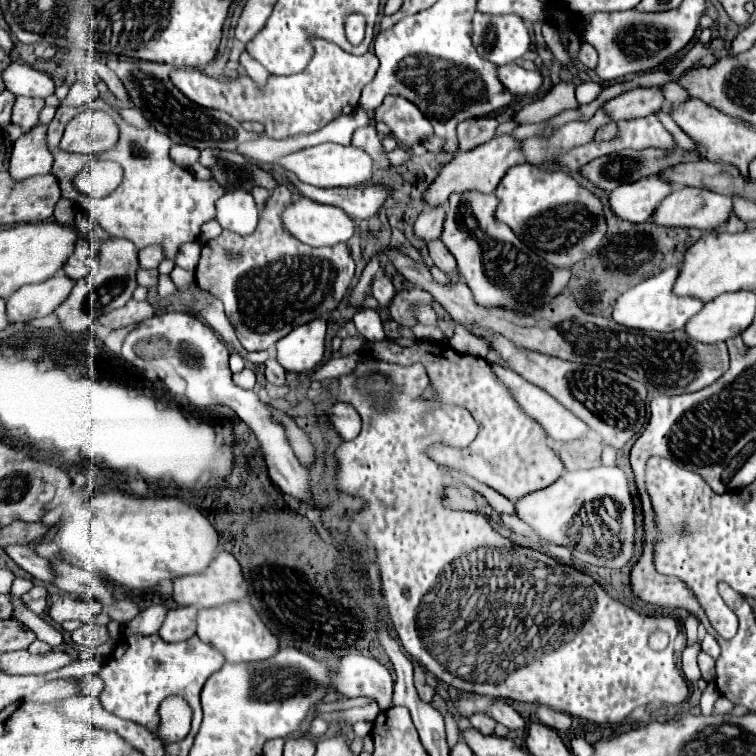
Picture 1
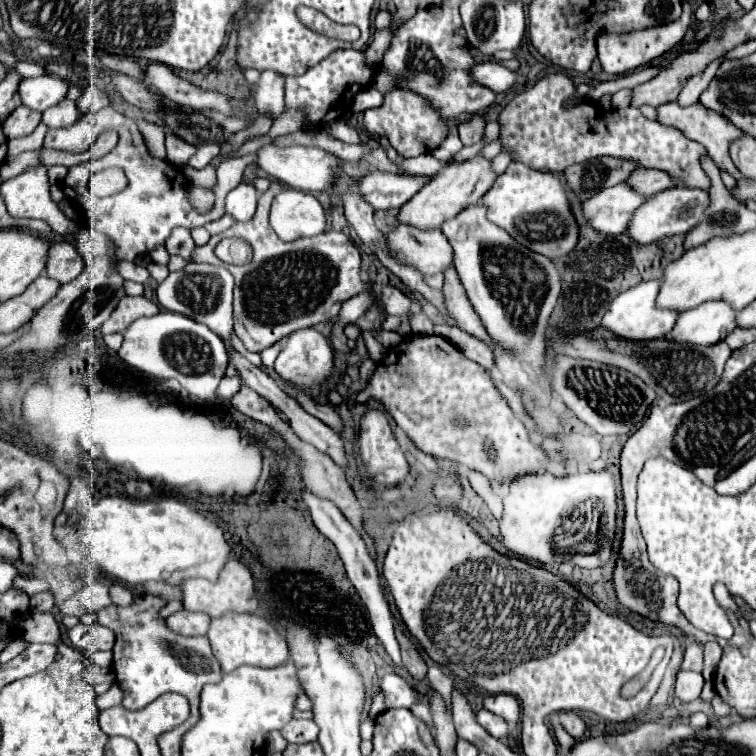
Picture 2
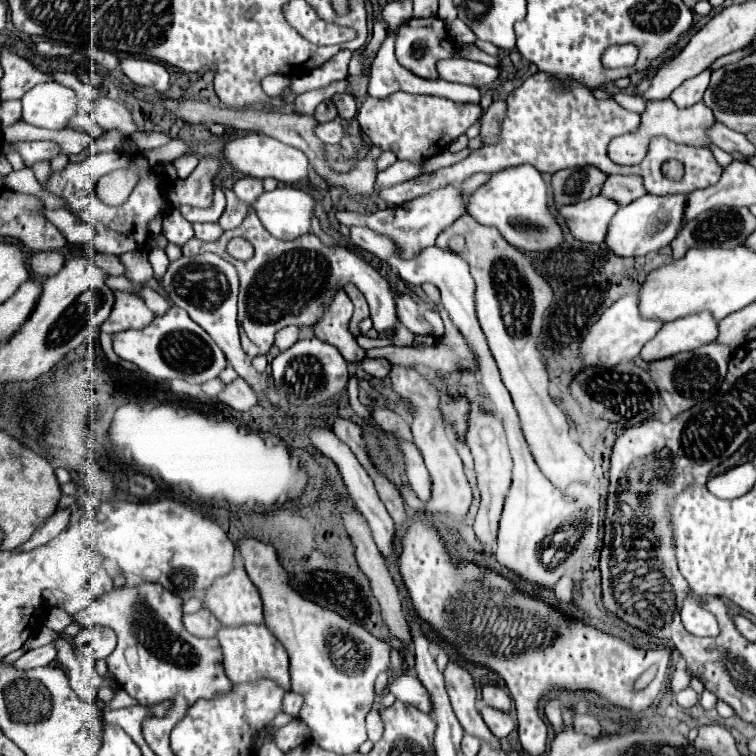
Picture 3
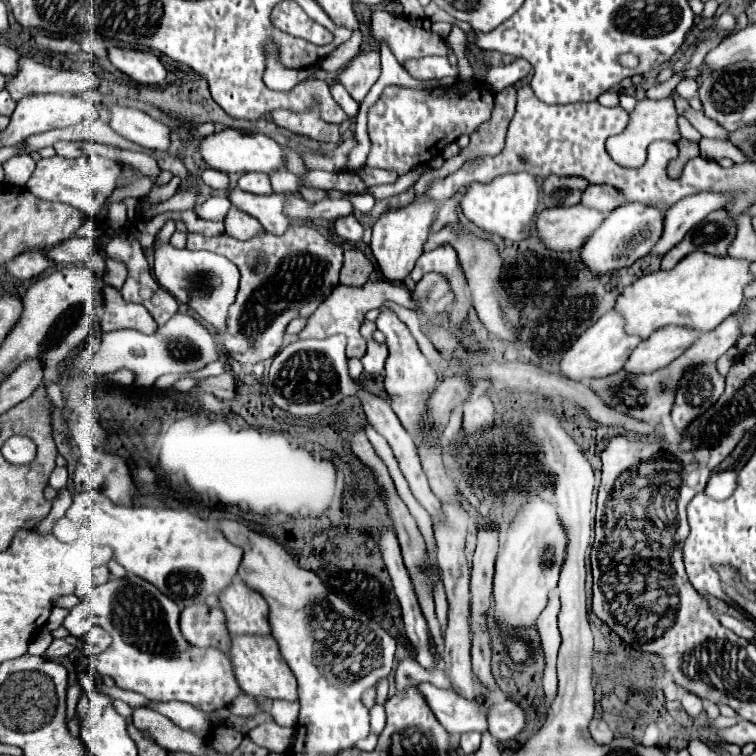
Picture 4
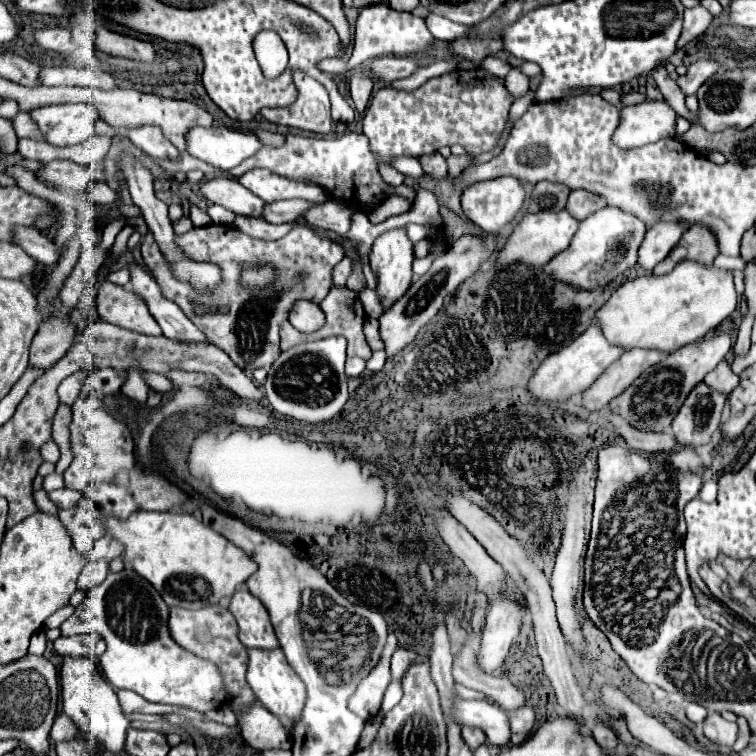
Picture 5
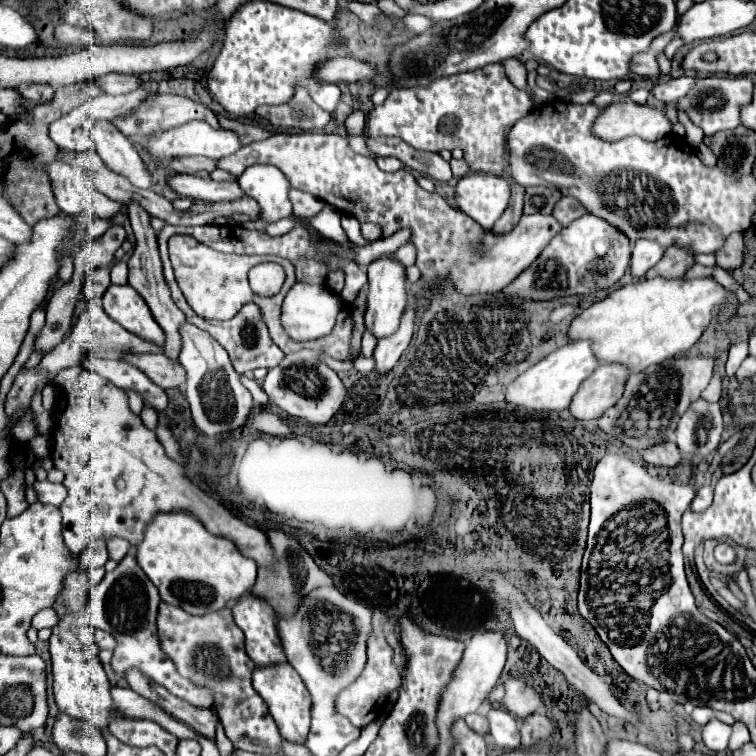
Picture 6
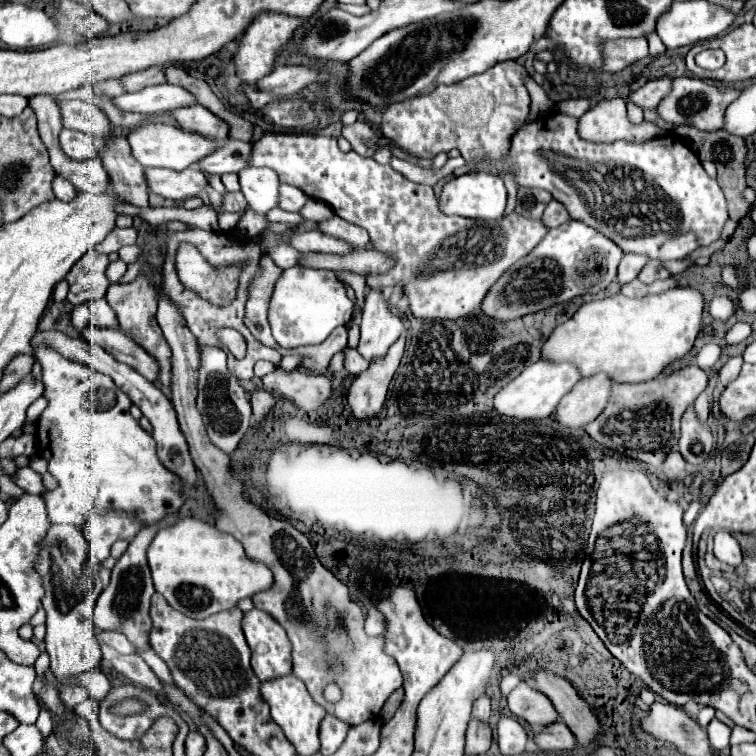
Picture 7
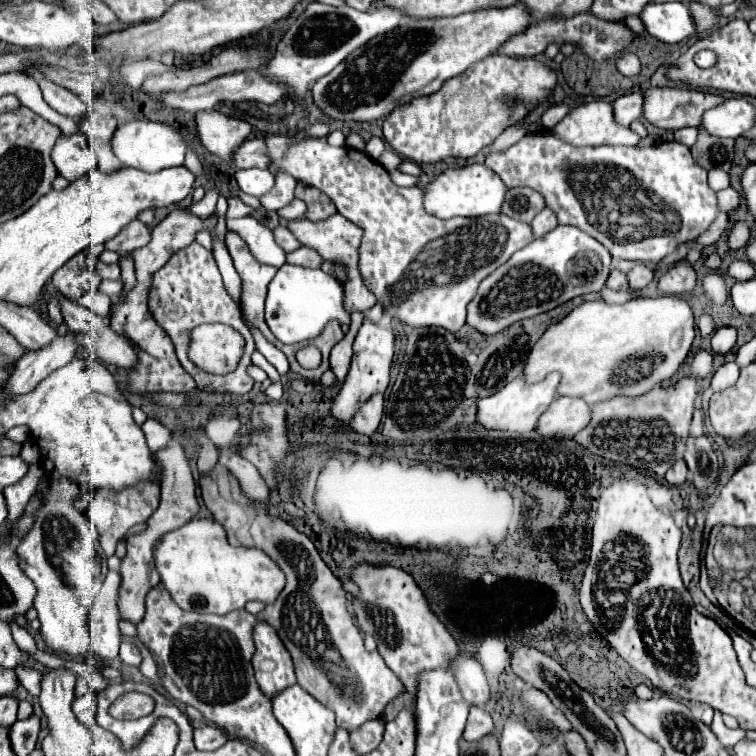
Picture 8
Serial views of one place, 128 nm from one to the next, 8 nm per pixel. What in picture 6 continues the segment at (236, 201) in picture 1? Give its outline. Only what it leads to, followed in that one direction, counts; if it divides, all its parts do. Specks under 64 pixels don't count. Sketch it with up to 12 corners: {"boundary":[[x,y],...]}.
{"boundary":[[250,166],[242,192],[260,206],[244,228],[262,230],[292,214],[288,178],[276,166]]}

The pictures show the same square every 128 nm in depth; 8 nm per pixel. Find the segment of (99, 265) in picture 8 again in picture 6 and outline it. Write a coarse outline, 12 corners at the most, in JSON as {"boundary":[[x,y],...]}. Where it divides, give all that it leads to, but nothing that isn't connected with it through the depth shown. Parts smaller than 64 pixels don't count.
{"boundary":[[124,260],[112,264],[112,284],[126,284],[128,266]]}

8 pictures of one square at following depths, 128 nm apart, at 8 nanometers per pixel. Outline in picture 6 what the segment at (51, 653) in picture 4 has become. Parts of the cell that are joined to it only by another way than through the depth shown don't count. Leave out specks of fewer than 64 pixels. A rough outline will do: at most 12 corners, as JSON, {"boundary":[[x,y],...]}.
{"boundary":[[96,630],[94,638],[100,650],[114,650],[116,638],[104,630]]}

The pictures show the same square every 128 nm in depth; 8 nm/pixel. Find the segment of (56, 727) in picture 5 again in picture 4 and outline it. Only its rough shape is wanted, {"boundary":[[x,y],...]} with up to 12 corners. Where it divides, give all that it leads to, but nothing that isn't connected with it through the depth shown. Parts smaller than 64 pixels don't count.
{"boundary":[[78,684],[68,687],[66,695],[67,723],[75,716],[81,694]]}

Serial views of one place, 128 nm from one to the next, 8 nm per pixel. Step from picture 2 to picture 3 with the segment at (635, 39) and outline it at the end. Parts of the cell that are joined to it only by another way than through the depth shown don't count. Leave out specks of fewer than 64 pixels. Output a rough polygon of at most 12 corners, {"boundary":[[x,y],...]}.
{"boundary":[[612,46],[602,62],[606,68],[632,66],[636,46]]}

